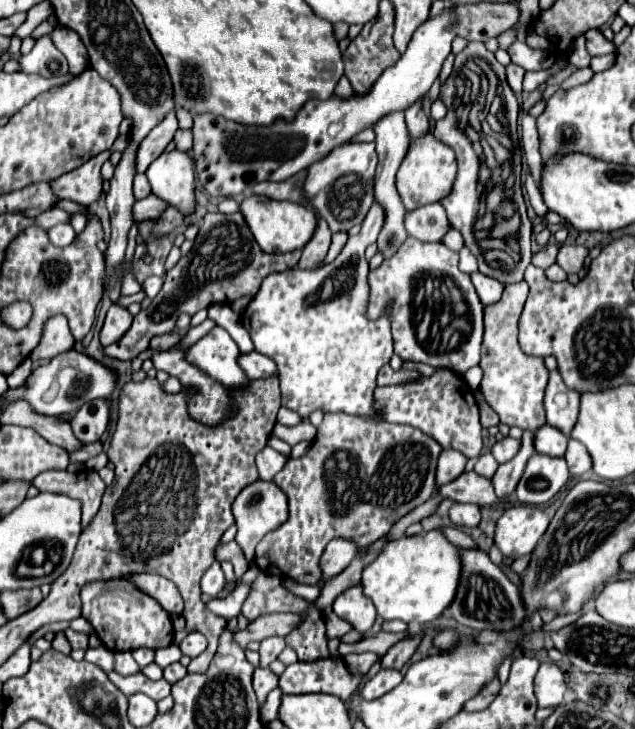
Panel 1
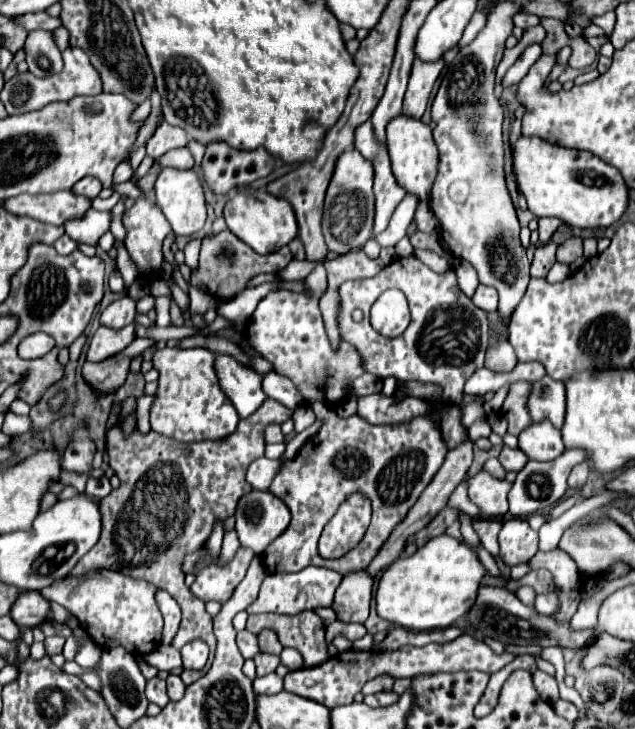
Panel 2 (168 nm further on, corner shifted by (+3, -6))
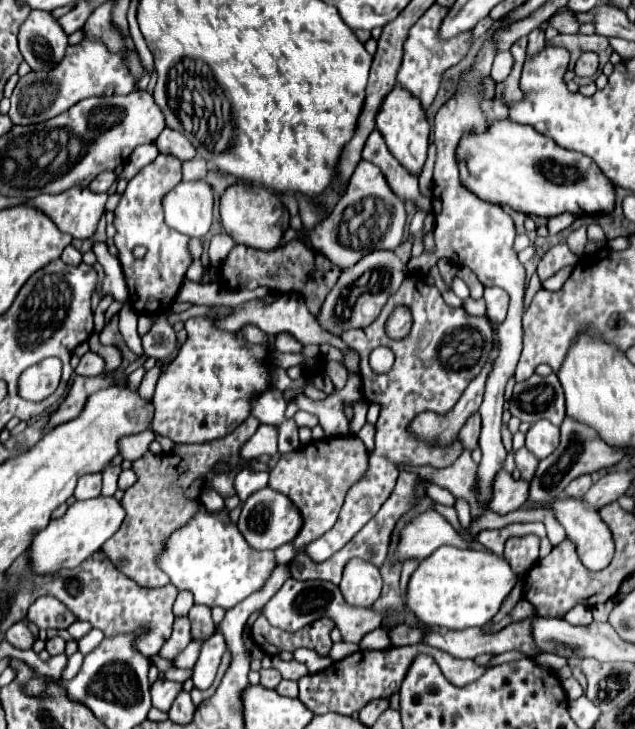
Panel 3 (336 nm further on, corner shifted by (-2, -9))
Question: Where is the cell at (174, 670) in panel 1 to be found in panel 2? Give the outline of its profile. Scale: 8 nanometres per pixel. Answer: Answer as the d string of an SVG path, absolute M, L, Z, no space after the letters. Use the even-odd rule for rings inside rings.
M169 674L167 676L167 692L169 692L169 698L171 700L179 700L185 692L185 684L181 680L181 676L175 676L175 674Z

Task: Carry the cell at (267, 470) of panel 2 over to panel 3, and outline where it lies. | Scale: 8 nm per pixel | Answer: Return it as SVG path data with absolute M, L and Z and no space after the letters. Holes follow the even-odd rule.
M242 469L242 471L238 471L238 477L234 477L234 489L236 489L236 495L240 497L240 501L244 501L254 491L258 491L266 485L268 485L268 473L264 473L264 471Z

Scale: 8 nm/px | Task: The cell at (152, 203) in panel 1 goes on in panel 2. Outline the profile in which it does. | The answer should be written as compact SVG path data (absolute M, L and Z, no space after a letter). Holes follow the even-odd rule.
M89 208L83 218L65 222L65 232L77 244L97 246L97 240L109 230L109 226L111 226L111 212L97 212L93 208Z

